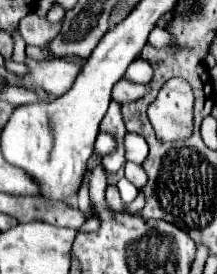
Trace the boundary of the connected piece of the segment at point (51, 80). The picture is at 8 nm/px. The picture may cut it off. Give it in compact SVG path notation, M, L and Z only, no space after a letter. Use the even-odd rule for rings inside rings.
M26 57L28 73L20 77L20 87L24 89L44 89L46 93L60 97L64 95L74 79L80 73L80 67L74 63L68 63L64 59L52 59L52 61L34 61Z

